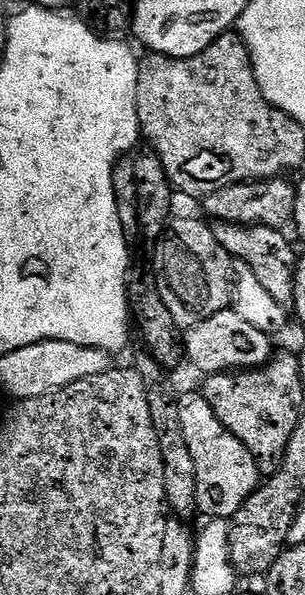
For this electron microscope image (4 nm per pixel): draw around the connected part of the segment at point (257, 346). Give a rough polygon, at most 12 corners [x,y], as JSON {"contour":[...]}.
{"contour":[[234,308],[190,326],[185,357],[203,375],[250,371],[272,338]]}

